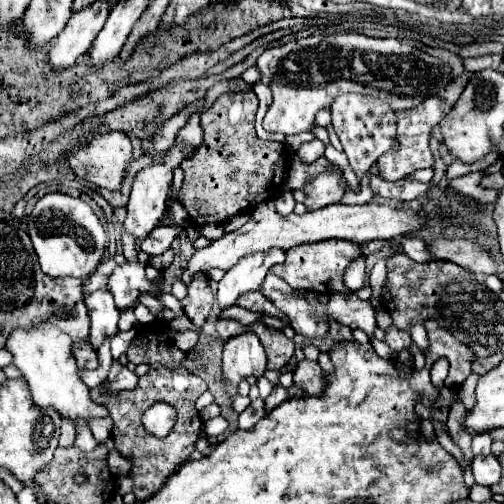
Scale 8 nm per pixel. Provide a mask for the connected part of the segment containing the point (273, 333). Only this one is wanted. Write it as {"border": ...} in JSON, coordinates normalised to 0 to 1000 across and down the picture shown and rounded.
{"border":[[[504,641],[500,653],[528,692],[528,708],[532,708],[528,732],[556,736],[575,716],[575,708],[583,704],[583,681],[560,657],[536,653],[520,641]]]}

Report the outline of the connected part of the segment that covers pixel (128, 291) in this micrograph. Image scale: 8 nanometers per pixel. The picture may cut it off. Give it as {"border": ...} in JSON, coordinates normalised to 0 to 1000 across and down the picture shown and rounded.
{"border":[[[246,522],[238,530],[226,534],[226,542],[218,546],[214,558],[214,573],[226,585],[230,609],[234,613],[250,613],[250,609],[266,609],[270,605],[270,589],[290,577],[298,581],[298,562],[286,546],[286,522]]]}

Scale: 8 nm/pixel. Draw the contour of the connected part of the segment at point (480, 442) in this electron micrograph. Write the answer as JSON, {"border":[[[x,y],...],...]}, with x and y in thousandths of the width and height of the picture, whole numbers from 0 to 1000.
{"border":[[[944,863],[940,871],[937,871],[937,895],[940,895],[940,903],[968,903],[972,899],[972,883],[976,883],[976,871],[972,871],[972,863]]]}

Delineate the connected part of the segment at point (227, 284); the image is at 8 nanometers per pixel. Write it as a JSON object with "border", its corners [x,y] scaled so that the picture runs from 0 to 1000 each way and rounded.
{"border":[[[532,494],[480,510],[433,562],[433,601],[440,613],[456,609],[472,585],[488,577],[512,577],[532,534],[548,522],[562,522],[567,502],[560,494]]]}

